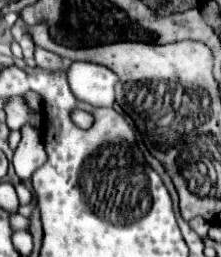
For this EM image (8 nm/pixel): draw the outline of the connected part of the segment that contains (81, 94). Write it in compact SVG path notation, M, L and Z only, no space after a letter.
M72 62L66 76L68 86L78 100L98 108L108 108L114 104L116 74L112 70L92 62Z

